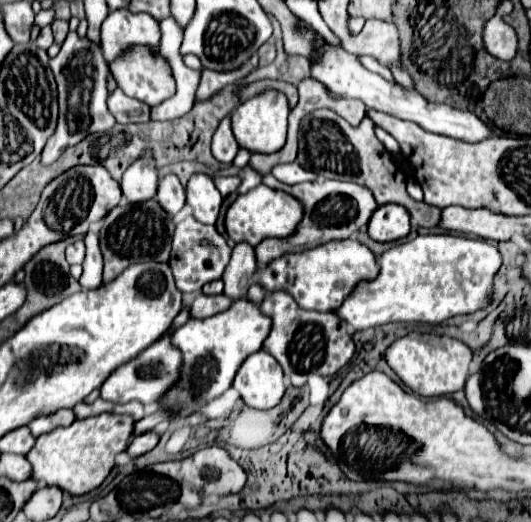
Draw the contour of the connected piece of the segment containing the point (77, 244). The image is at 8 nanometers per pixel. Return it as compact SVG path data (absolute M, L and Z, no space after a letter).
M79 238L67 246L67 262L69 264L83 264L83 260L85 260L85 244Z

